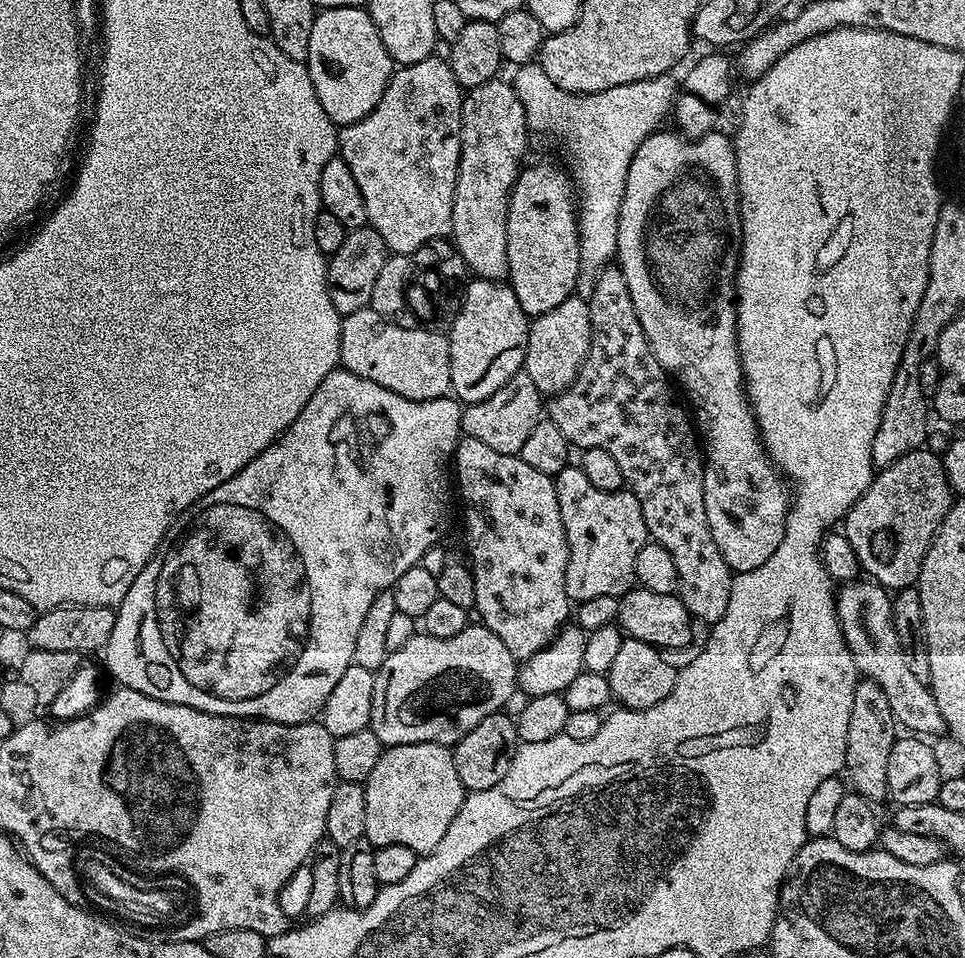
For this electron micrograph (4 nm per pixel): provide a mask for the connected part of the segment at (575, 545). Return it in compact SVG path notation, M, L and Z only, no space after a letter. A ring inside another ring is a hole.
M578 466L563 468L554 479L558 510L568 539L566 594L569 601L625 596L636 584L638 550L650 540L638 498L627 490L598 490Z

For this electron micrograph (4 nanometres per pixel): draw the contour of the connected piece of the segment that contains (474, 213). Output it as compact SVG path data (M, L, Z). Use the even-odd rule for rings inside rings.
M497 78L490 82L482 82L482 86L471 89L463 97L463 120L461 122L461 158L458 162L457 180L454 186L453 198L453 222L450 233L450 240L453 240L454 251L464 260L464 267L473 277L481 280L498 280L501 282L508 279L508 259L506 258L506 218L508 217L508 203L512 197L512 187L516 184L516 178L520 174L524 151L528 148L528 136L530 129L526 122L526 110L522 110L522 102L518 102L518 94L512 89L511 83L507 79Z

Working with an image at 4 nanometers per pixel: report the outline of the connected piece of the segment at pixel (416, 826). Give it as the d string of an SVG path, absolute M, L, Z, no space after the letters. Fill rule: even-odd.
M432 740L385 747L363 786L366 790L364 839L373 849L397 844L410 846L418 854L432 852L442 842L466 795L458 770L454 770L452 748Z

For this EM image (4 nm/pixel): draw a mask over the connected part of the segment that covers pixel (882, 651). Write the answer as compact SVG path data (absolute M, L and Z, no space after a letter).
M857 578L841 588L844 589L836 592L836 616L840 619L842 638L850 650L850 658L854 658L857 673L882 686L882 694L886 694L890 701L890 710L901 729L921 738L945 735L948 727L942 718L942 710L938 710L938 702L934 702L931 687L918 682L918 677L906 663L898 630L894 630L889 589L868 578Z

